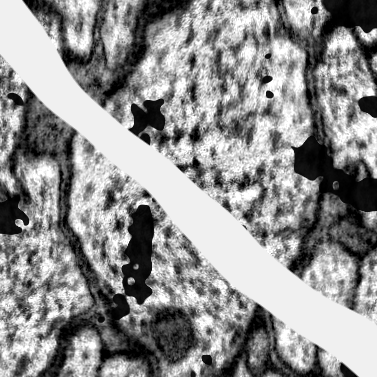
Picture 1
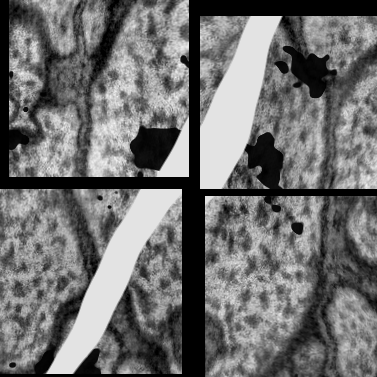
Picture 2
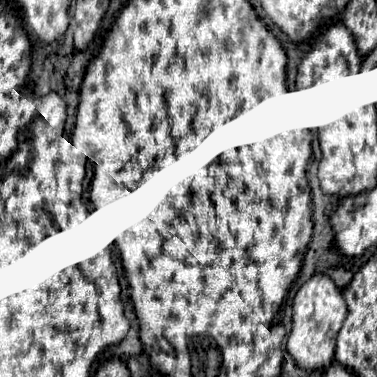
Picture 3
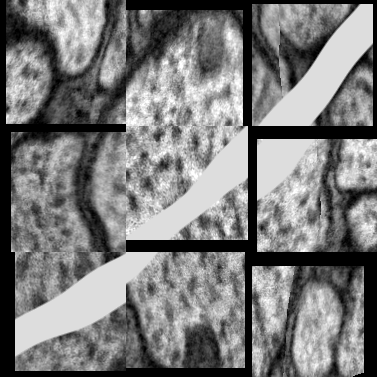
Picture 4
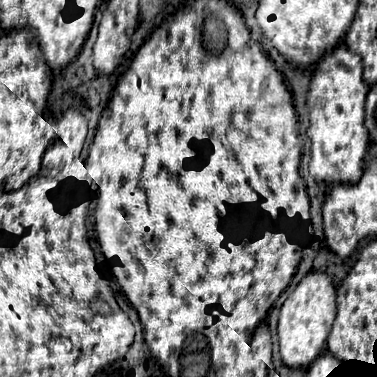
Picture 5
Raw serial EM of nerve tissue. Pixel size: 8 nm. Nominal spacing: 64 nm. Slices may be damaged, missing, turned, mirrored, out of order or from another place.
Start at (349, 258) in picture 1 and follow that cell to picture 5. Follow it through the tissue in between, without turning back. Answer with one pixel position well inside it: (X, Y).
(308, 311)

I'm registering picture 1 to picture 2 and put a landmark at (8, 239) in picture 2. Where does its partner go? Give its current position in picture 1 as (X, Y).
(13, 272)

